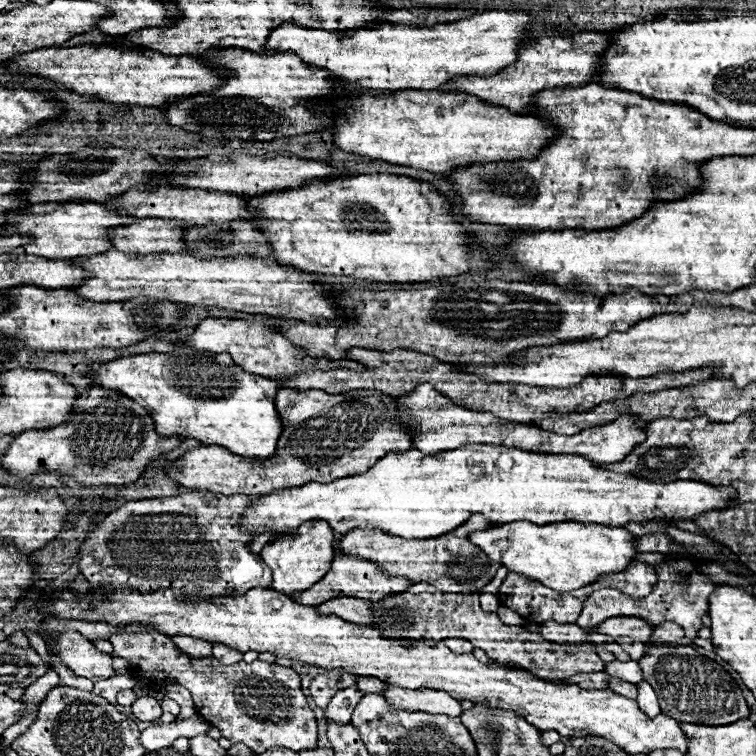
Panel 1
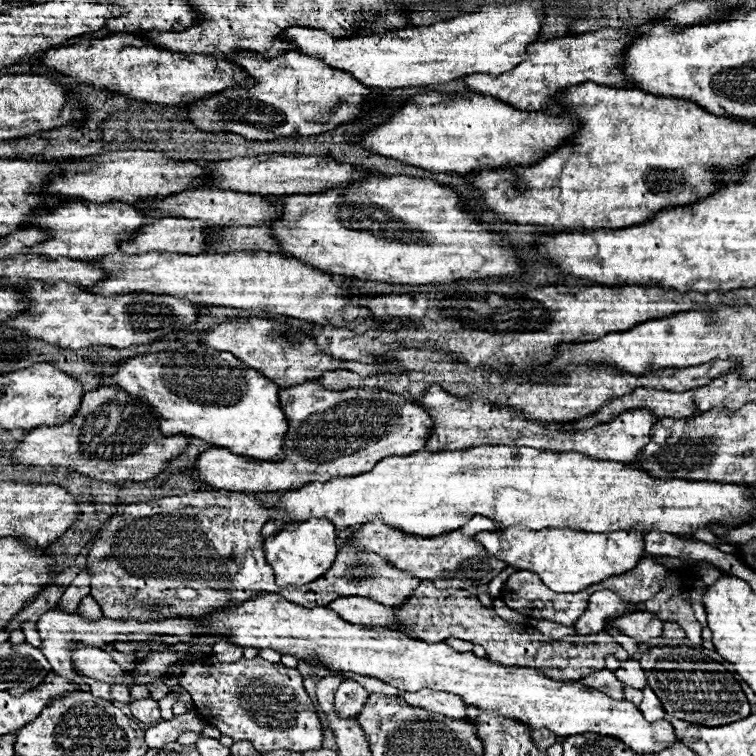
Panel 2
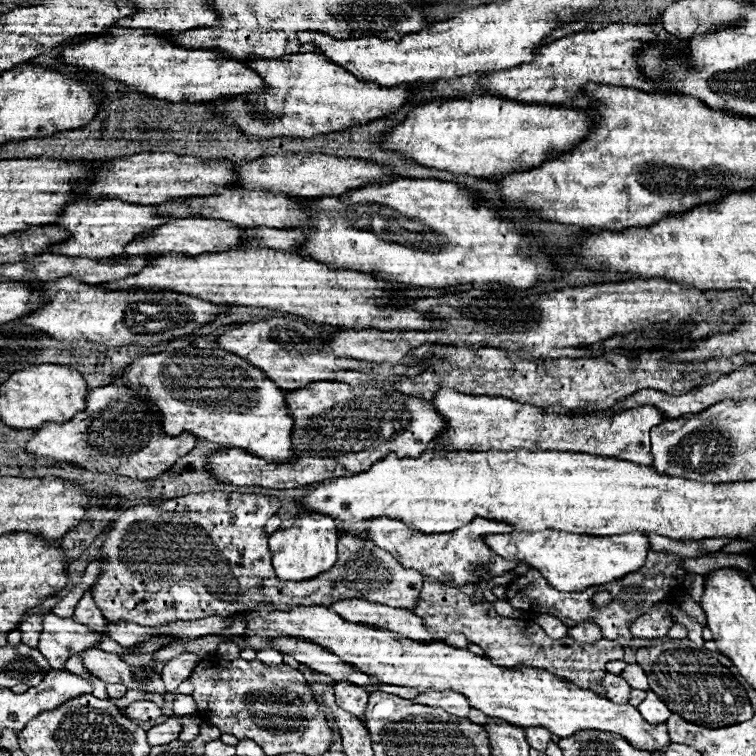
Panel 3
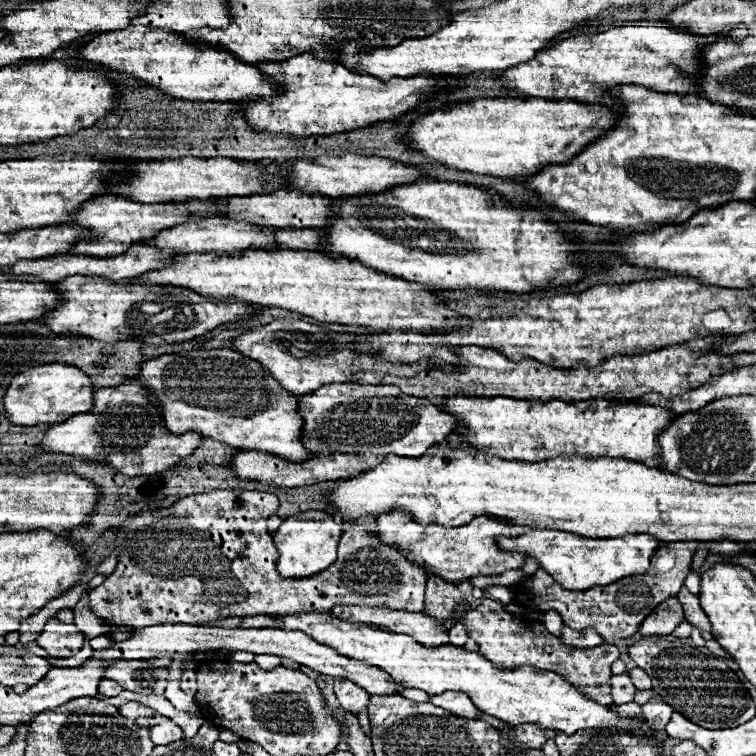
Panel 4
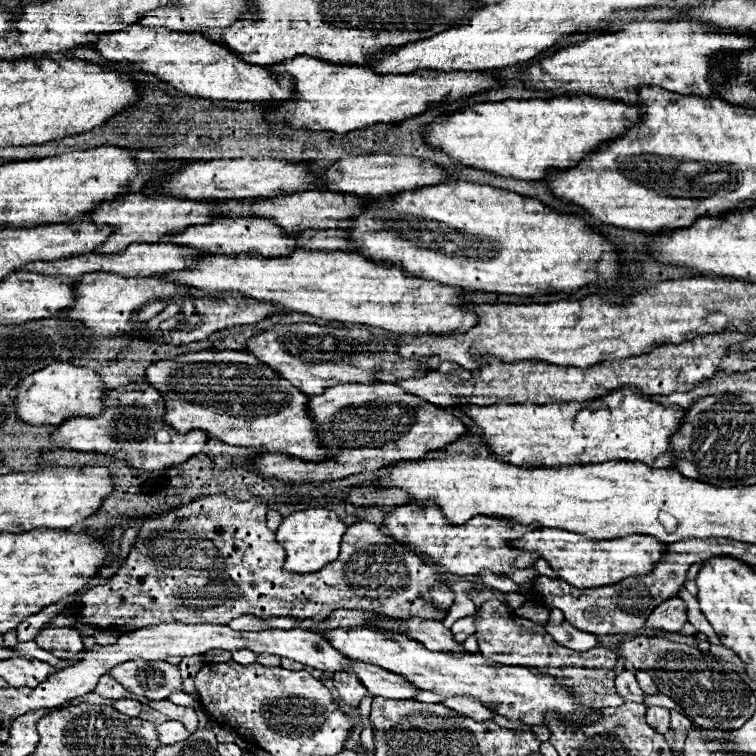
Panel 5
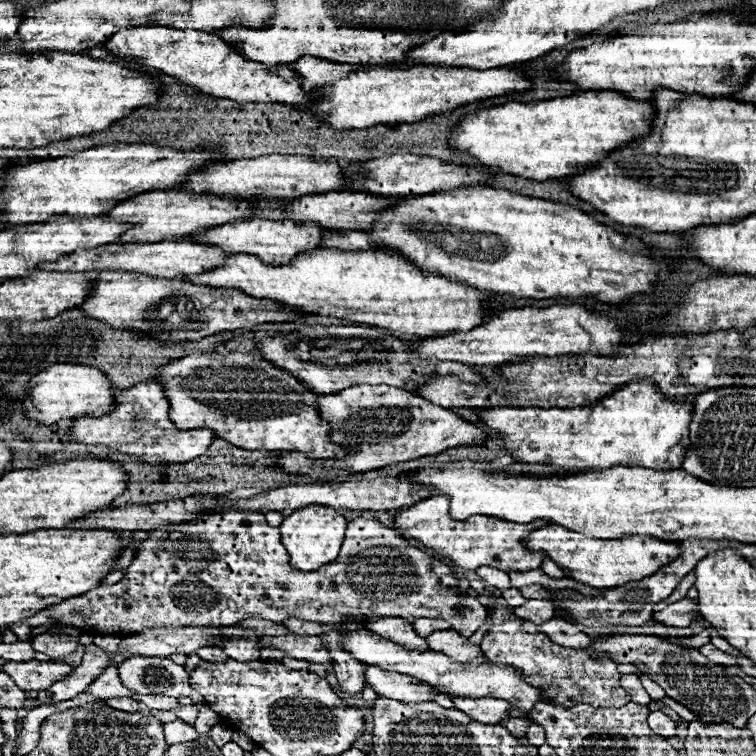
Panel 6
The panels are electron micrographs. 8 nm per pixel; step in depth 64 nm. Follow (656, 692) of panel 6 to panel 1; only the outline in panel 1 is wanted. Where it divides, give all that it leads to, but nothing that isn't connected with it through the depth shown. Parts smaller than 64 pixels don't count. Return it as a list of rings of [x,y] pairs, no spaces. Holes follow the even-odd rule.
[[[616,660],[616,662],[606,666],[606,672],[610,676],[626,680],[626,682],[630,682],[634,686],[638,686],[638,682],[642,682],[642,670],[640,670],[638,662],[634,662],[634,660],[630,660],[630,662],[618,662]]]

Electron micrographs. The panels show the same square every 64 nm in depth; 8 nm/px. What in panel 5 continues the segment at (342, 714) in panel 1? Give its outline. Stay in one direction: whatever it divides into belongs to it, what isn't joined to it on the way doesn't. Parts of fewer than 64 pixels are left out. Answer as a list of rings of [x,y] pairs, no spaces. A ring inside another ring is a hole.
[[[336,672],[334,684],[336,684],[342,700],[350,706],[358,706],[360,700],[368,694],[366,688],[362,688],[362,682],[358,680],[358,676],[354,676],[352,672]]]

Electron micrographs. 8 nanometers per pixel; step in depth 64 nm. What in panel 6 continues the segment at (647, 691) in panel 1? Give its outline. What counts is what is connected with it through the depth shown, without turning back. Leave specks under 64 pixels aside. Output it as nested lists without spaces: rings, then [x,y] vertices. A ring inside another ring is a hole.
[[[650,712],[648,716],[648,724],[652,728],[654,734],[664,736],[664,738],[672,738],[678,736],[678,724],[674,724],[674,720],[670,716],[666,716],[664,712]]]

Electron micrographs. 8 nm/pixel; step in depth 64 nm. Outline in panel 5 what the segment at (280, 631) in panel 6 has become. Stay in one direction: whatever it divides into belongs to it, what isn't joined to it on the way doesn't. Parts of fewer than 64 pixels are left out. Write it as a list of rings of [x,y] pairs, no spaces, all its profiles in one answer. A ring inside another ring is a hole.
[[[244,616],[244,618],[236,618],[228,624],[232,630],[244,630],[244,632],[260,632],[260,630],[270,630],[270,626],[256,616]]]

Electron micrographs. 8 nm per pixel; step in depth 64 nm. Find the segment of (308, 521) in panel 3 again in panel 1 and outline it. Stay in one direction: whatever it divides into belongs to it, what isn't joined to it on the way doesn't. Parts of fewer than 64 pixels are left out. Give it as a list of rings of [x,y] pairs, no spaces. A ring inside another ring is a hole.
[[[310,520],[310,524],[302,524],[302,528],[290,536],[276,536],[276,540],[260,552],[262,560],[272,568],[274,590],[286,594],[298,594],[316,584],[330,570],[334,554],[334,532],[330,524],[322,520]]]

